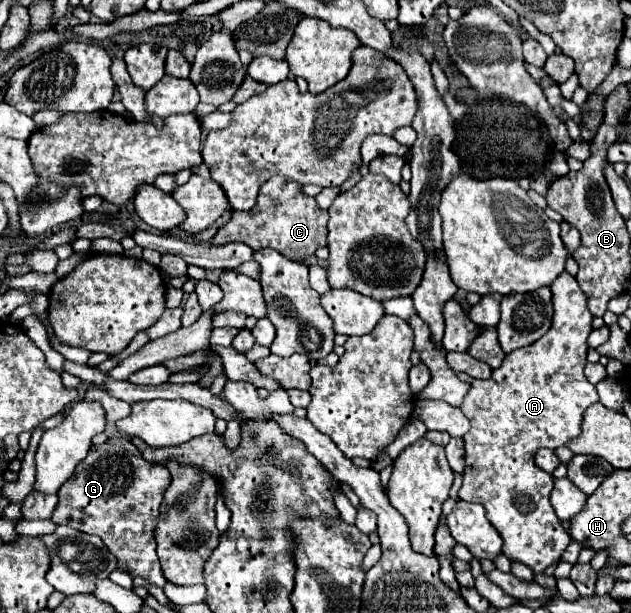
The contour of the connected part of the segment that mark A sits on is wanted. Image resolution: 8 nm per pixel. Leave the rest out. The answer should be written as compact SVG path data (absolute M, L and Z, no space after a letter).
M566 271L552 285L552 303L554 317L550 331L544 337L540 337L534 345L516 349L510 355L506 355L502 367L494 369L490 379L472 379L472 389L468 391L462 403L462 413L472 421L472 429L464 435L466 471L458 497L462 501L484 505L488 521L504 539L502 553L508 559L516 559L528 565L534 573L544 573L546 567L560 559L560 555L572 541L550 505L554 477L536 467L534 455L542 447L556 449L566 445L570 439L578 437L582 429L584 411L590 405L598 403L596 387L584 377L588 351L586 339L592 331L592 313L586 307L586 297L580 291L576 279Z

